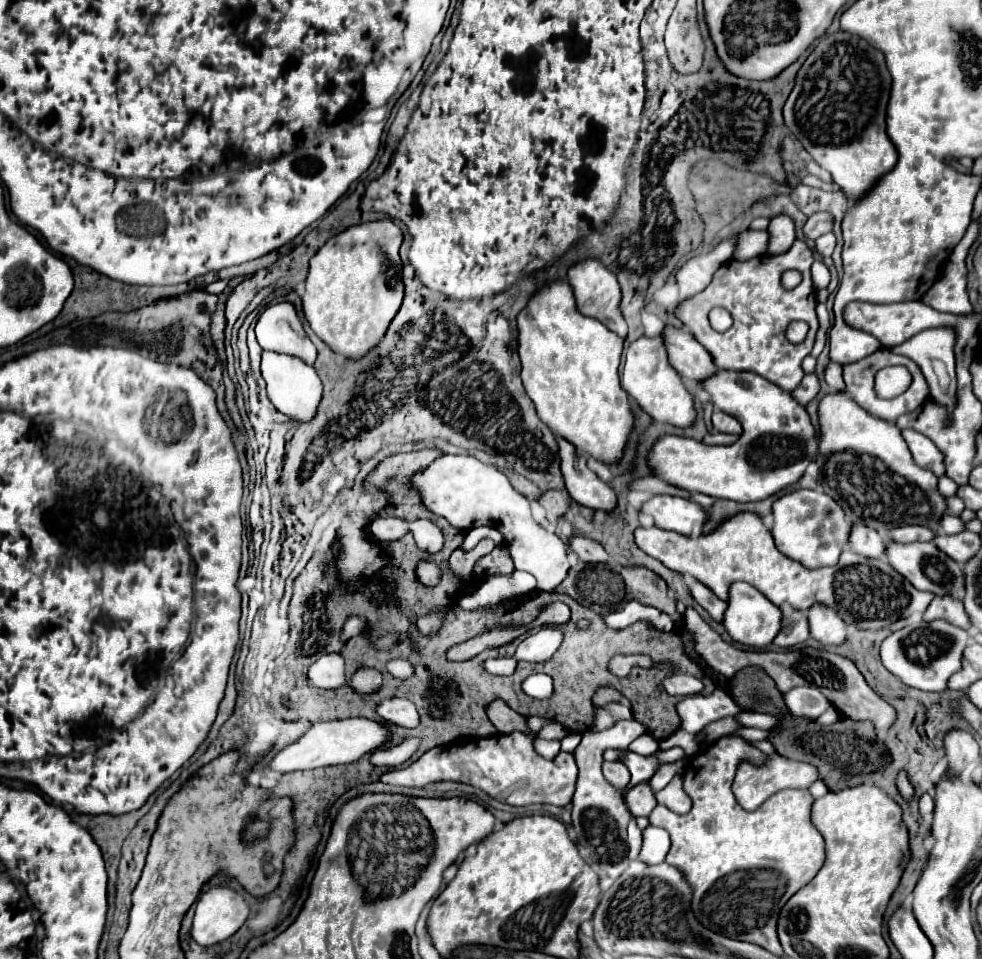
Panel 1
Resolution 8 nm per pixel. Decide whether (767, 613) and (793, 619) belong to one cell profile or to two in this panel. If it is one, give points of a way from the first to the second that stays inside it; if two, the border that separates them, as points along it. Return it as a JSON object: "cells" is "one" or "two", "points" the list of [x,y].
{"cells":"two","points":[[773,644],[774,638],[776,638],[778,632],[780,632],[782,627],[782,608]]}

